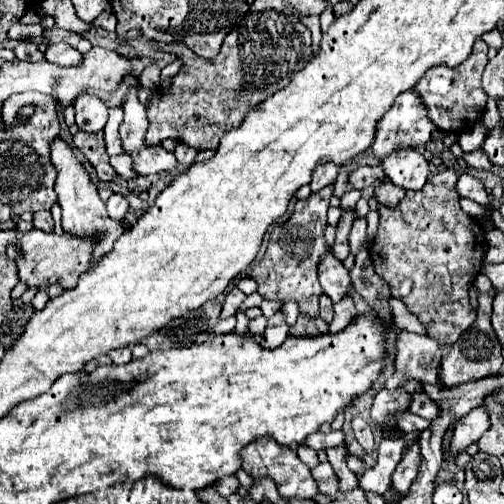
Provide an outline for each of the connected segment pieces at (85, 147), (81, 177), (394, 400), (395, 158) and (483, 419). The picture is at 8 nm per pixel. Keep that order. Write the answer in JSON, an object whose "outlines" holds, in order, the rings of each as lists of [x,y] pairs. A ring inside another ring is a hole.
{"outlines":[[[[82,133],[74,135],[74,145],[84,153],[90,165],[96,169],[100,181],[110,181],[116,177],[116,171],[108,163],[108,153],[104,147],[104,133]]],[[[60,137],[52,143],[52,163],[58,171],[58,179],[56,179],[54,189],[58,195],[58,203],[62,207],[62,229],[64,229],[64,233],[70,233],[74,237],[94,237],[96,243],[92,247],[92,259],[98,261],[100,257],[104,257],[112,249],[114,241],[126,231],[126,225],[116,223],[108,217],[106,205],[98,197],[98,189],[92,185],[88,173],[78,163],[72,149]]],[[[380,389],[374,397],[374,403],[372,403],[372,419],[384,427],[386,423],[392,425],[392,419],[390,415],[392,413],[400,413],[400,411],[408,411],[408,405],[410,405],[410,393],[404,391],[404,389]]],[[[398,147],[382,159],[382,167],[394,185],[418,191],[428,179],[428,161],[412,147]]],[[[484,407],[472,409],[464,419],[460,419],[456,423],[456,429],[452,431],[450,455],[458,457],[458,453],[466,451],[468,445],[476,443],[488,427],[490,427],[490,419],[486,415],[486,409]]]]}

